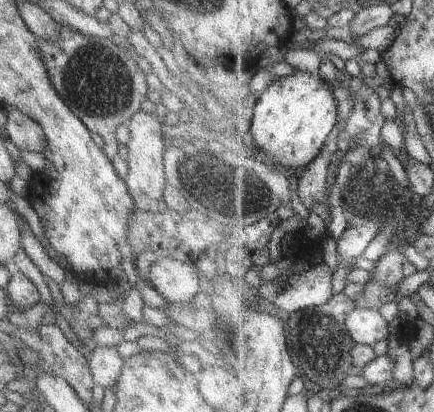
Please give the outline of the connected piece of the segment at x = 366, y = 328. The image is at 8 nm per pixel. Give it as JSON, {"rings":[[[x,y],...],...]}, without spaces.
{"rings":[[[356,307],[345,319],[355,345],[373,346],[390,336],[388,321],[378,311]]]}

